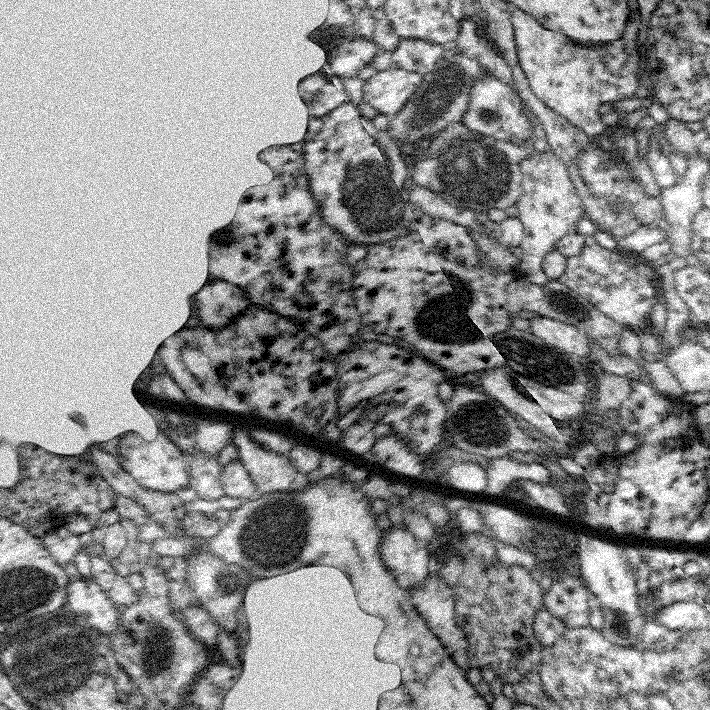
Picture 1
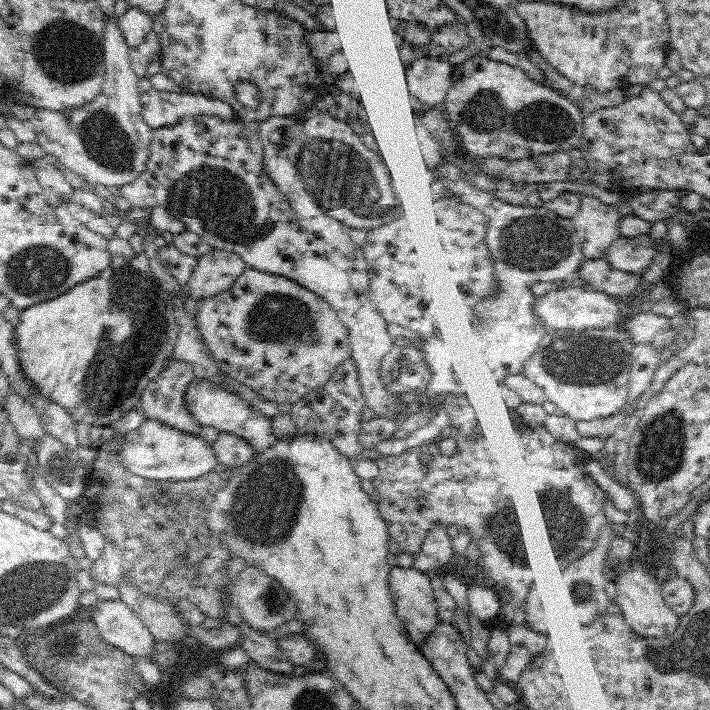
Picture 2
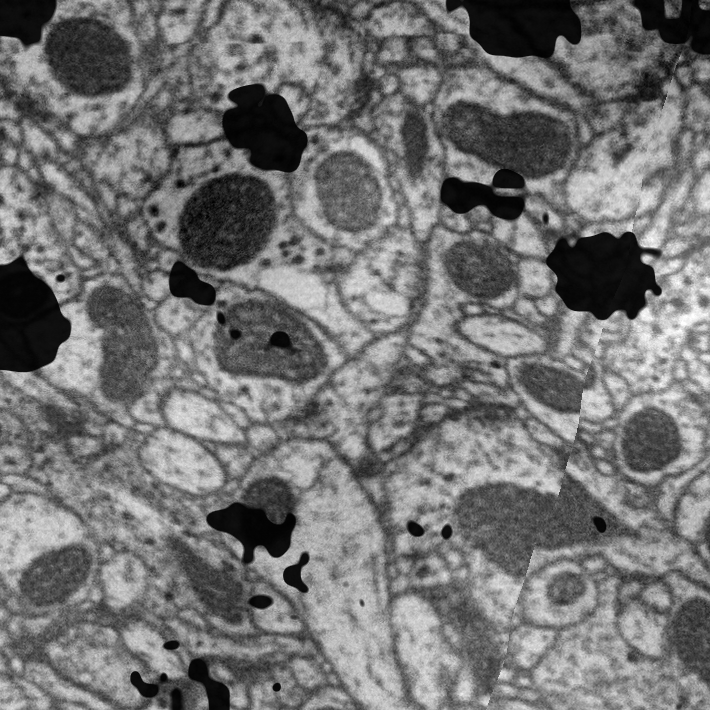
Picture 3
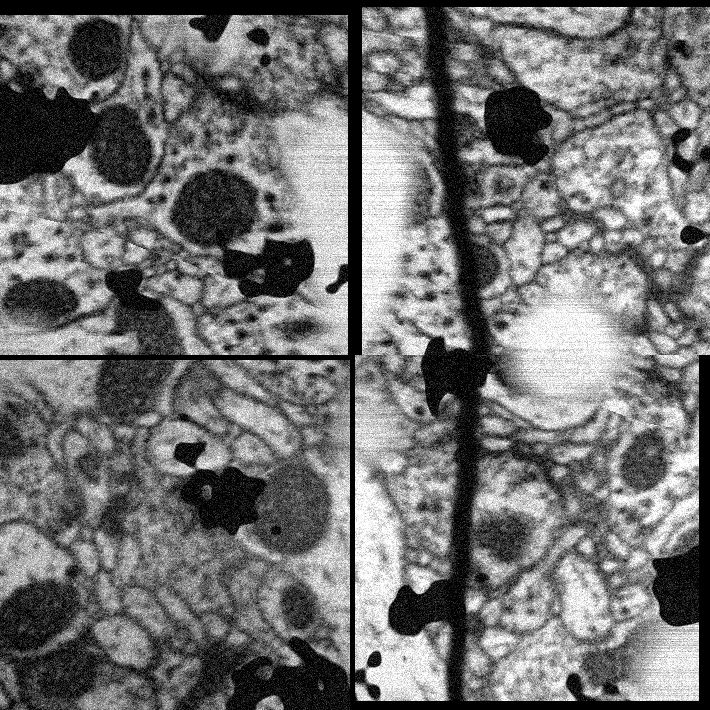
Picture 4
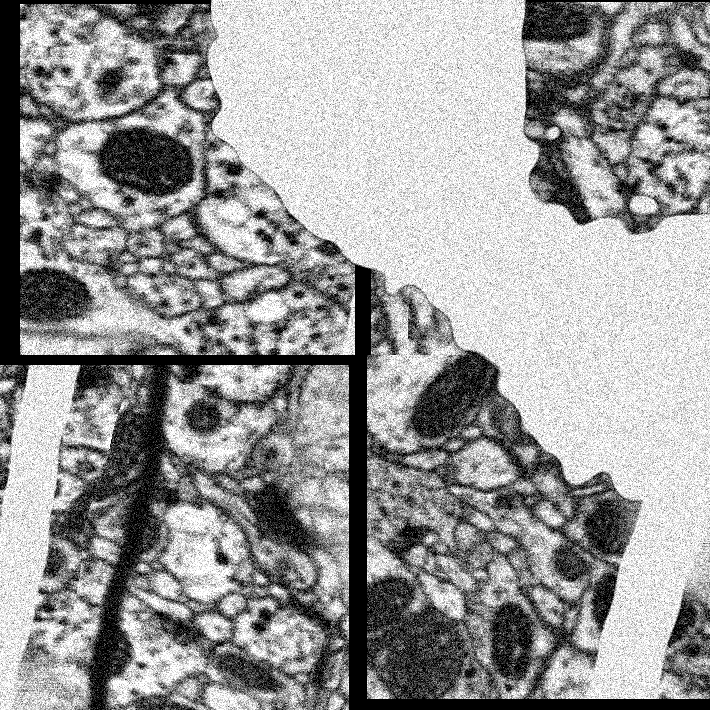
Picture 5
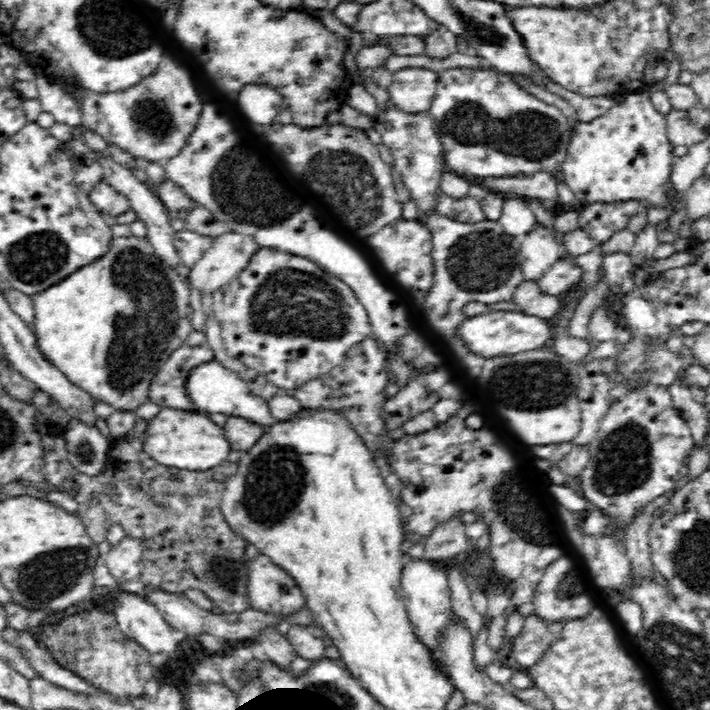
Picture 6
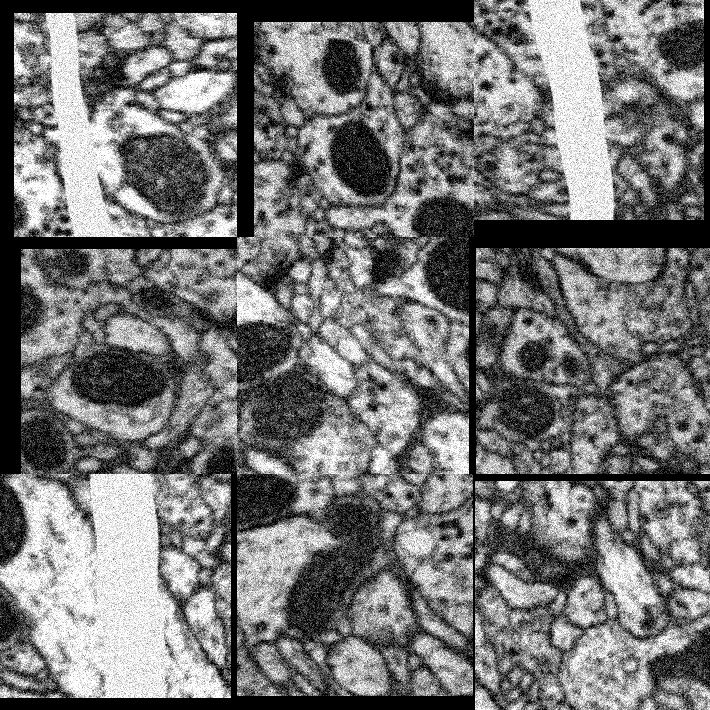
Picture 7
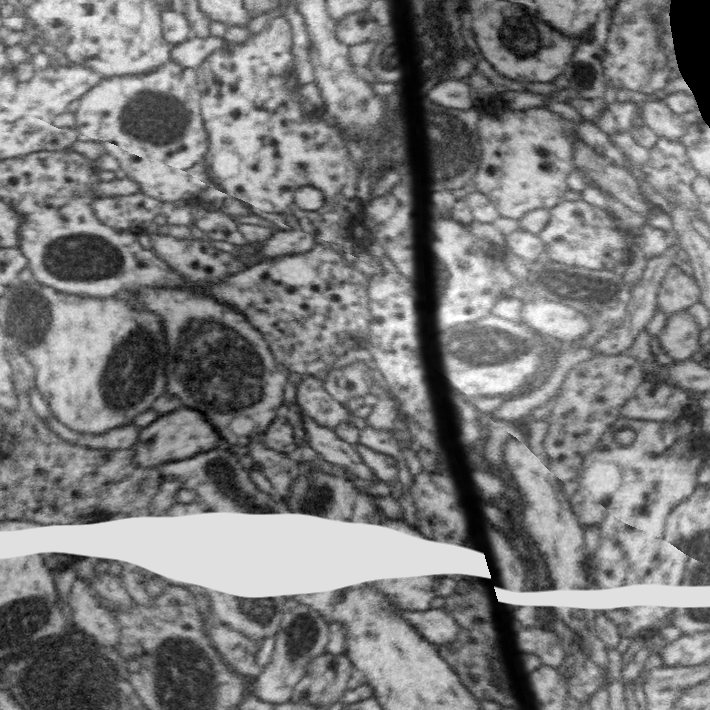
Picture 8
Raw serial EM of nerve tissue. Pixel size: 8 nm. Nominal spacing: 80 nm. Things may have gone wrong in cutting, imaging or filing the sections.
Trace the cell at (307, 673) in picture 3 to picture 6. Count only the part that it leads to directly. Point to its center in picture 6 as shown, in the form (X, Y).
(309, 640)

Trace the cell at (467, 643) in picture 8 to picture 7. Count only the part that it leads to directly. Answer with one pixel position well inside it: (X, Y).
(521, 636)

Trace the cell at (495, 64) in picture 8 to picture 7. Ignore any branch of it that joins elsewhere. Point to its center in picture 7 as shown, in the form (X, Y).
(620, 318)

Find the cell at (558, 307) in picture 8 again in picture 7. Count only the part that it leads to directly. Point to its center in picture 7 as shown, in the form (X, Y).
(123, 330)

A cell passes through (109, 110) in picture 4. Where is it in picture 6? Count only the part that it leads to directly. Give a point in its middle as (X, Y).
(153, 120)

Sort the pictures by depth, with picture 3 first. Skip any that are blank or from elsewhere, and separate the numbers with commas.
3, 6, 2, 4, 7, 1, 5, 8

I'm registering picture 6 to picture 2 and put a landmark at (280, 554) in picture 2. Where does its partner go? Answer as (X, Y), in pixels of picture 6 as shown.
(287, 545)

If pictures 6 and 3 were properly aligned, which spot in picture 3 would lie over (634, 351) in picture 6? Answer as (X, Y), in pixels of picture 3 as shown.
(646, 349)

